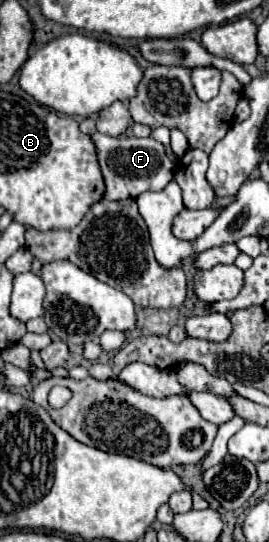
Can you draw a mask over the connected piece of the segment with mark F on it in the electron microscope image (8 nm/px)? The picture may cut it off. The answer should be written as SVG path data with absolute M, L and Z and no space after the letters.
M101 132L91 134L91 140L97 148L99 166L105 178L105 198L107 200L123 200L137 198L147 190L163 190L173 180L173 162L167 158L165 148L155 138L113 138Z

